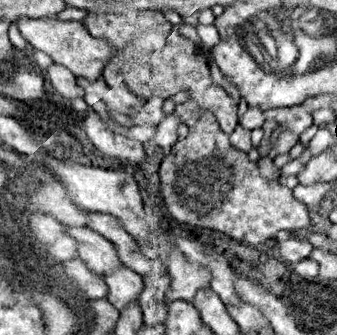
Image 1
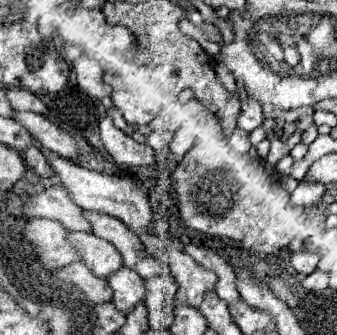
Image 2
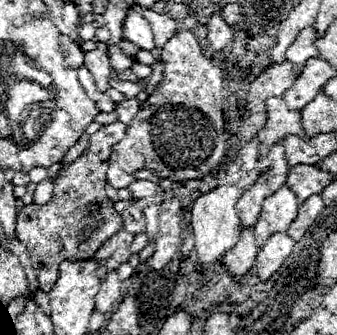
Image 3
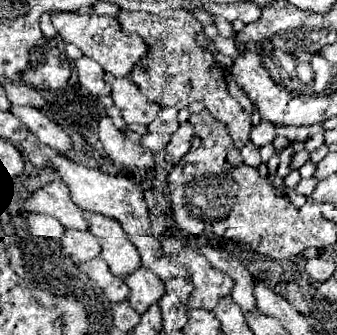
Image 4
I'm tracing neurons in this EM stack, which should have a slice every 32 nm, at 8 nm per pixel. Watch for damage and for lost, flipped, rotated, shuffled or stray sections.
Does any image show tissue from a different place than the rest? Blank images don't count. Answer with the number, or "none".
none

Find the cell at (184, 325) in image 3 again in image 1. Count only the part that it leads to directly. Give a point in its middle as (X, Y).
(13, 135)

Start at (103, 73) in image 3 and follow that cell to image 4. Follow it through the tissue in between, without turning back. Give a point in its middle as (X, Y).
(312, 136)

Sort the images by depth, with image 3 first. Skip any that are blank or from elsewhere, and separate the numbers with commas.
3, 1, 4, 2

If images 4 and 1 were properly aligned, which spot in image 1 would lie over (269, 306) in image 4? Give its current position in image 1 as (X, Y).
(247, 291)

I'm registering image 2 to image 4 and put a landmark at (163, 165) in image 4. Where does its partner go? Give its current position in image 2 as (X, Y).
(166, 163)

